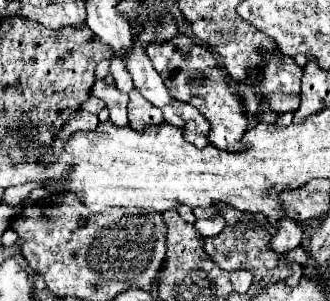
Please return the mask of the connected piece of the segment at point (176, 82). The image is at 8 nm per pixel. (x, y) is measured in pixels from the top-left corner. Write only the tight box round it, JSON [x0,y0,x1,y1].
[146,35,248,151]

